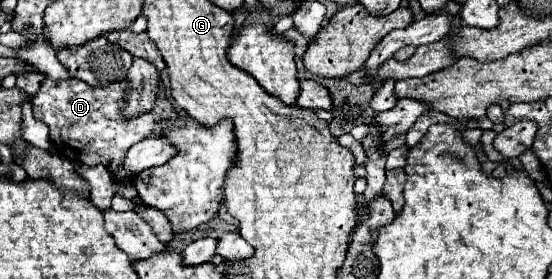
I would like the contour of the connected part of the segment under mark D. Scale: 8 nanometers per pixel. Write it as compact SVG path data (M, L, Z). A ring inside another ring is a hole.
M44 79L40 85L40 91L32 99L32 111L34 117L44 121L50 127L50 139L54 141L56 153L64 155L66 159L74 163L86 163L86 165L98 165L102 163L112 175L114 181L126 181L126 175L120 173L120 163L124 153L138 141L150 137L158 123L164 119L176 119L176 111L172 103L164 97L164 91L158 93L158 103L152 111L140 113L138 117L126 121L122 117L122 97L124 97L126 81L116 81L106 87L90 87L84 81L78 79L64 79L64 81L52 81Z

